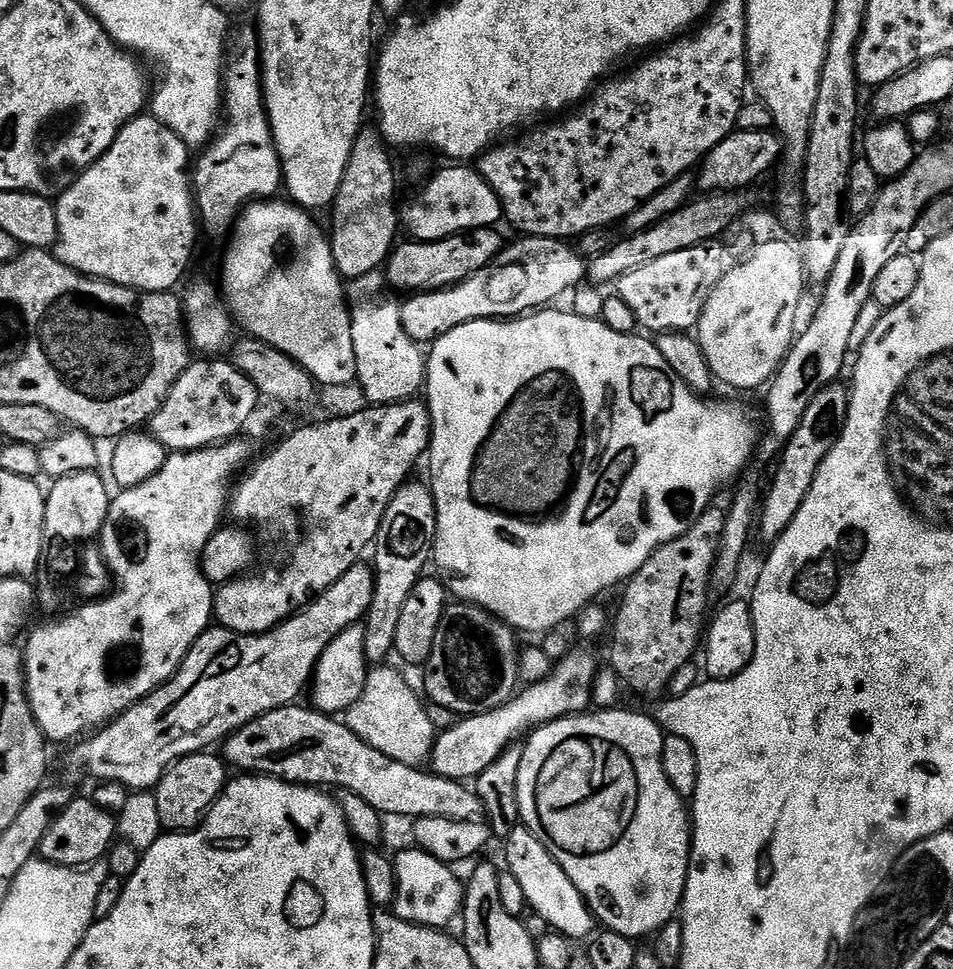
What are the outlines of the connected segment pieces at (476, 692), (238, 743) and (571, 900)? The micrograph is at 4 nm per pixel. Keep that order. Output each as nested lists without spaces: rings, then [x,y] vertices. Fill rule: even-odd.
[[[463,602],[449,603],[442,614],[434,650],[426,665],[427,699],[461,717],[477,716],[508,703],[516,695],[520,680],[516,639],[514,629],[485,608]]]
[[[312,706],[300,707],[270,710],[239,728],[223,741],[223,759],[244,774],[274,776],[287,784],[327,786],[332,790],[345,788],[370,802],[370,806],[374,806],[384,818],[412,816],[413,821],[450,818],[454,822],[470,822],[483,817],[484,807],[475,787],[420,766],[395,761],[359,737],[343,719],[317,712]]]
[[[523,826],[516,827],[509,836],[503,841],[504,860],[506,870],[518,878],[522,886],[522,894],[526,894],[526,902],[531,911],[536,911],[553,933],[559,933],[568,938],[569,941],[583,941],[591,937],[594,932],[594,917],[592,909],[582,898],[578,886],[566,878],[566,870],[558,866],[556,859],[546,850],[546,846],[531,832],[529,828]]]

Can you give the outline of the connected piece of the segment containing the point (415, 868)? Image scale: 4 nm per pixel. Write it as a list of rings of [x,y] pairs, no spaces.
[[[409,846],[395,853],[396,898],[390,908],[398,918],[423,928],[447,929],[452,919],[461,915],[464,906],[465,881],[455,876],[449,865],[442,863],[421,848]]]

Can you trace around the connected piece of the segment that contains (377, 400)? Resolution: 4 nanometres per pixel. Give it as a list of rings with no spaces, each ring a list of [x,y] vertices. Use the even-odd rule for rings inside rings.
[[[379,271],[360,276],[346,288],[346,300],[352,313],[356,380],[368,399],[365,401],[372,406],[400,404],[419,397],[426,384],[425,353],[421,345],[406,334],[400,304],[387,294],[385,277]]]

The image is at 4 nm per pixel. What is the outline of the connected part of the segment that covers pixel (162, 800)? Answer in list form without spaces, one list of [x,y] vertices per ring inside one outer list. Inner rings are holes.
[[[205,750],[196,752],[193,756],[183,756],[164,771],[164,776],[156,785],[154,791],[158,798],[158,814],[162,817],[162,826],[169,833],[199,828],[212,805],[223,794],[230,772],[225,761],[219,755],[216,757],[212,754]]]

